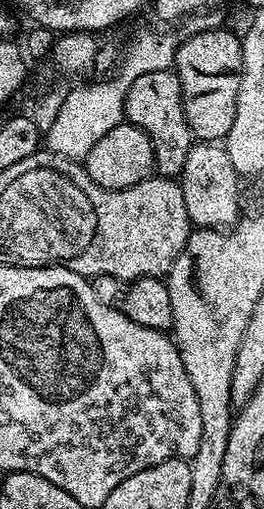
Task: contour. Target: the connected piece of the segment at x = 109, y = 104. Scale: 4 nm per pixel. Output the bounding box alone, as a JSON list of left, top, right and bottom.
[44,29,177,162]

